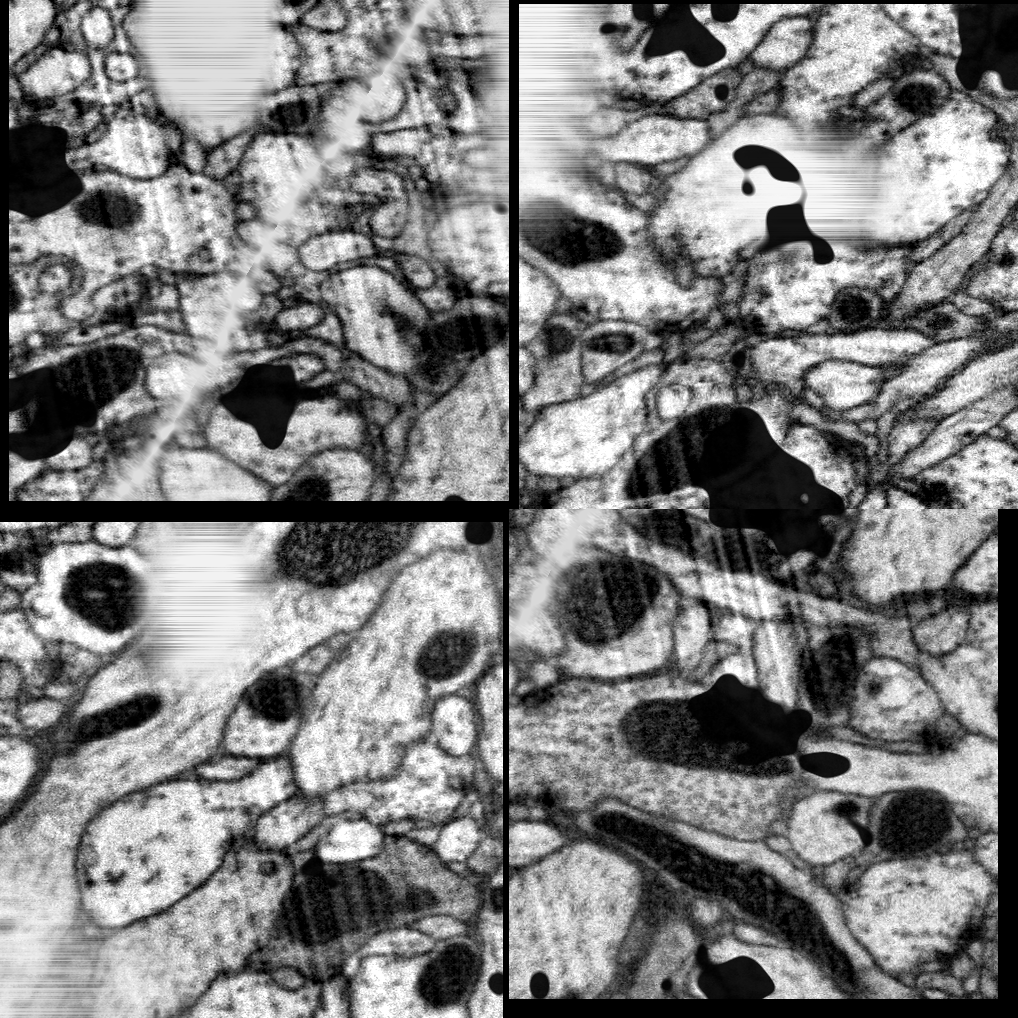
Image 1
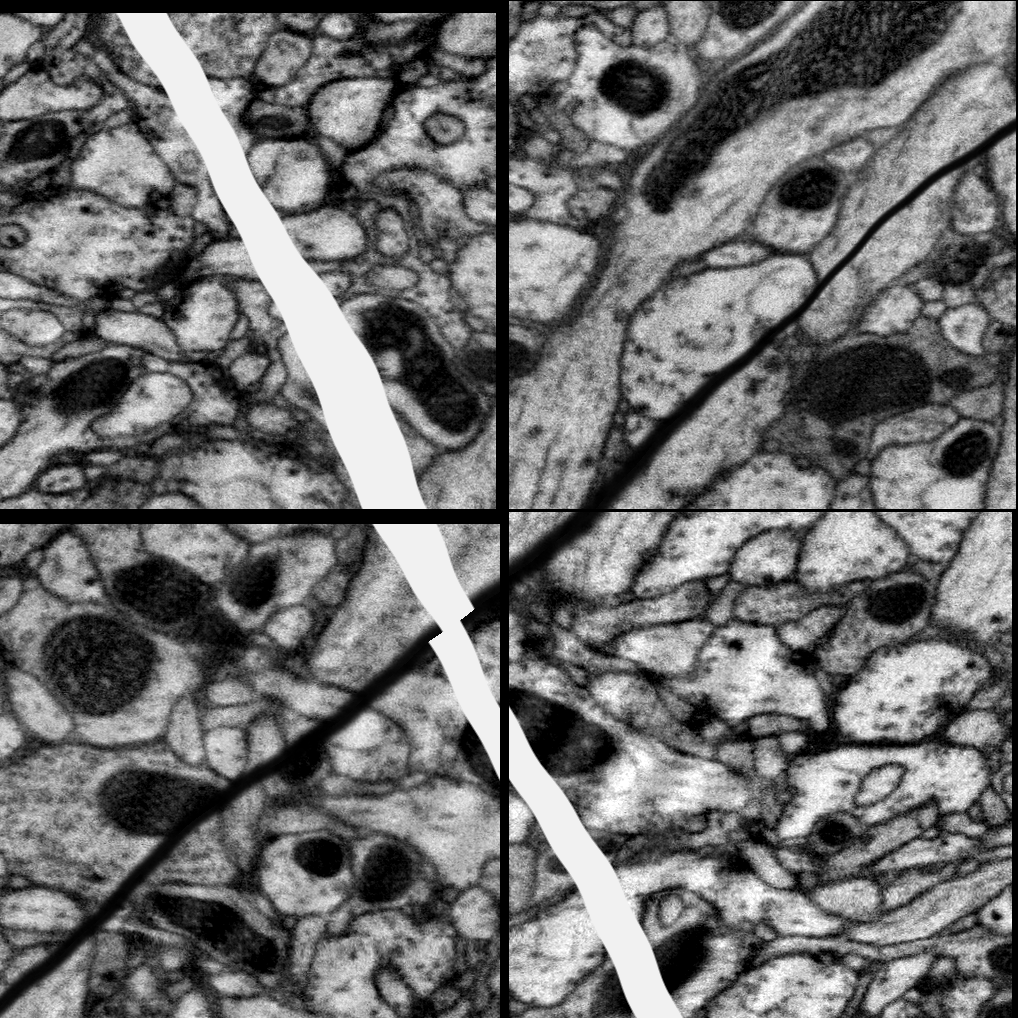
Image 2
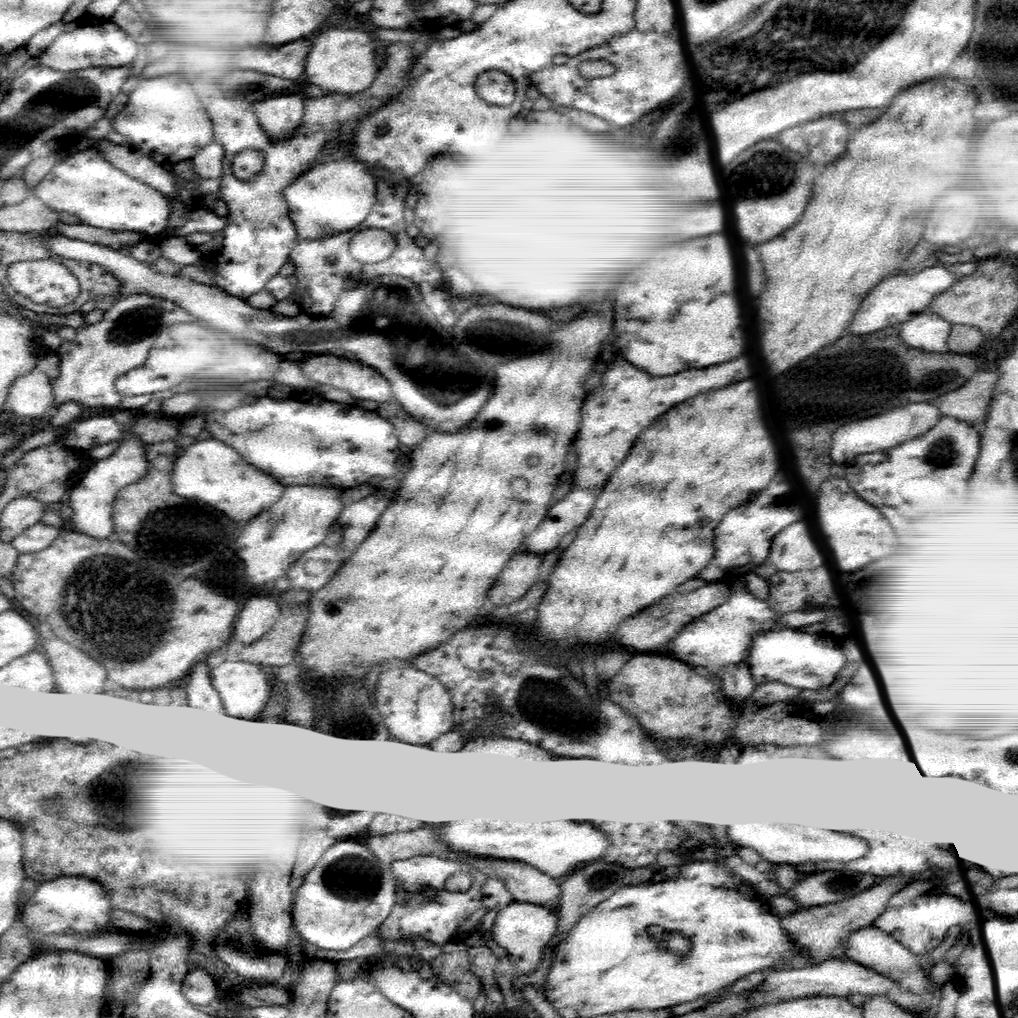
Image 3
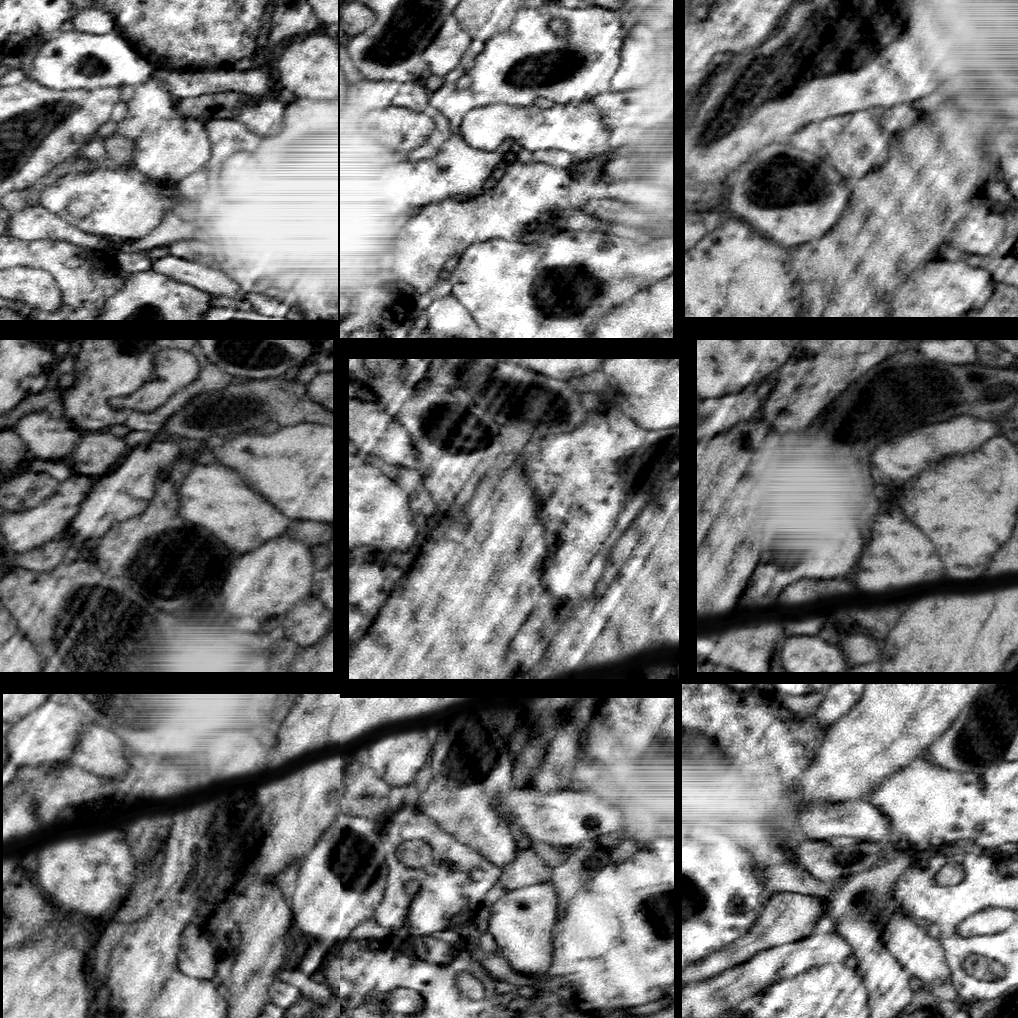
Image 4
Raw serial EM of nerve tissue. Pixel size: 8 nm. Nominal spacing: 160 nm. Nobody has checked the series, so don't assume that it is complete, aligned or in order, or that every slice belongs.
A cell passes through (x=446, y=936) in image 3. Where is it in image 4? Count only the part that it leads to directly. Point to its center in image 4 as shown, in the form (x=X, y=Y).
(x=447, y=898)

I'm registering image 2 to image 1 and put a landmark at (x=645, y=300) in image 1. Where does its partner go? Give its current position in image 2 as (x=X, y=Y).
(x=630, y=804)

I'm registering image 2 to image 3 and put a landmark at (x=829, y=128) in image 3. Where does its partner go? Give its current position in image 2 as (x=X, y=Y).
(x=866, y=146)

